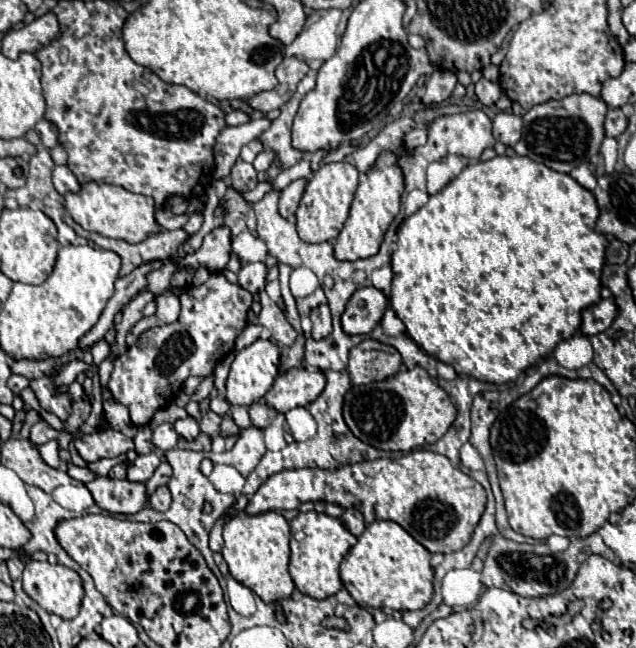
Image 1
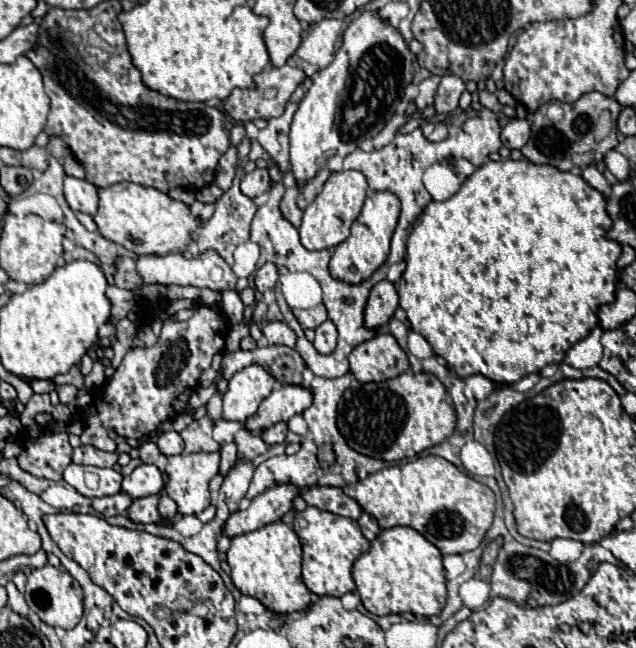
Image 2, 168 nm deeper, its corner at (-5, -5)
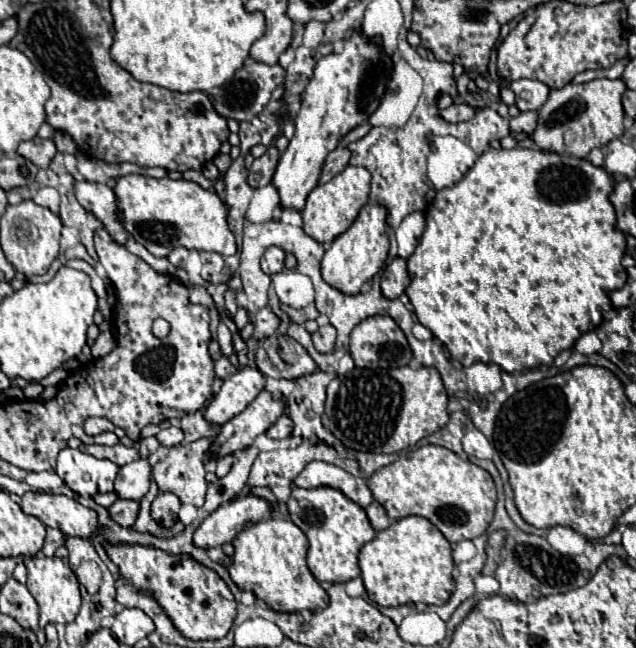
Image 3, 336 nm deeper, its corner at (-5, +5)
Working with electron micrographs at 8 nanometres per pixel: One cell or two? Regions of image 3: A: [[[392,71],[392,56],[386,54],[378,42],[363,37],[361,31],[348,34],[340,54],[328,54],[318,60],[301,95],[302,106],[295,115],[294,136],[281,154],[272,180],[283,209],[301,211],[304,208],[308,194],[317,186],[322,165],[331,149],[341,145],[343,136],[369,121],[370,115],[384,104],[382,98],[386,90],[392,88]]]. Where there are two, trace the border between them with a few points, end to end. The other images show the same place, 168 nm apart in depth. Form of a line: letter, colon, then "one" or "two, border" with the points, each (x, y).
A: one

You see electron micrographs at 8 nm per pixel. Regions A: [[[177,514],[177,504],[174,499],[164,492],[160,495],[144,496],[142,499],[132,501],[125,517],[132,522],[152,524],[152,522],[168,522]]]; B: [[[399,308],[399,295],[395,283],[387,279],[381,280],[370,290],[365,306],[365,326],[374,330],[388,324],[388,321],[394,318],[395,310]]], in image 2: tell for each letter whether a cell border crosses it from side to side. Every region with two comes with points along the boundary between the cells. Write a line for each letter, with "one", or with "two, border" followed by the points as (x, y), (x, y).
A: two, border (159, 495), (157, 511), (162, 518), (167, 520)
B: one

